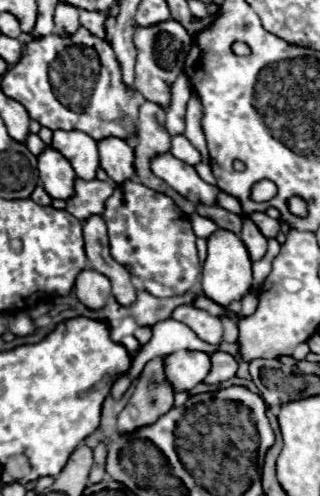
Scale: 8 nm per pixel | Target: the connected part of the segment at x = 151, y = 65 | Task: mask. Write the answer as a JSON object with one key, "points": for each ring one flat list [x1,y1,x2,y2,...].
{"points":[[169,19,153,27,135,29,135,47,137,47,137,65,135,65,135,89,147,99,167,109,171,105,171,85,183,73,185,57,193,45,193,39,177,21]]}

